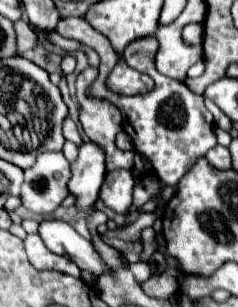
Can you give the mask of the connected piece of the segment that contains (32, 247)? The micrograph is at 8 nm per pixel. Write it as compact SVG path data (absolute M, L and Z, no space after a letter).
M27 235L23 243L25 243L25 251L27 251L27 257L29 257L29 263L35 269L55 269L55 271L79 277L79 267L73 265L73 261L51 253L45 247L45 243L41 241L39 235Z

